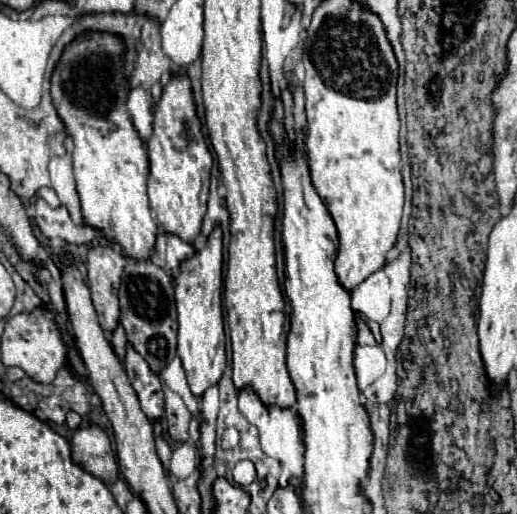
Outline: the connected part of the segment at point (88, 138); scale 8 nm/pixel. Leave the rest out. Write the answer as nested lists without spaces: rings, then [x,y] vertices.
[[[87,30],[69,42],[51,76],[53,106],[73,138],[73,172],[83,218],[109,240],[119,242],[133,258],[149,258],[157,224],[147,200],[147,146],[127,110],[129,82],[125,74],[127,44],[121,36]]]

